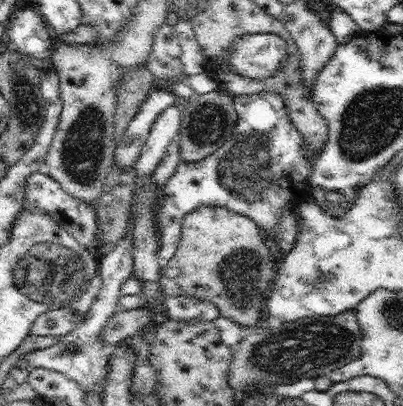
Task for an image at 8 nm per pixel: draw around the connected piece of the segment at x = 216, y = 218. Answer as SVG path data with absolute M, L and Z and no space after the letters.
M199 206L194 212L184 217L182 235L171 259L162 263L159 272L161 294L163 298L191 296L197 300L209 300L219 308L220 316L229 318L234 323L247 327L257 326L257 320L266 316L265 302L269 295L271 282L274 280L278 262L265 245L259 234L260 229L253 220L234 214L228 209L215 209L213 206Z

